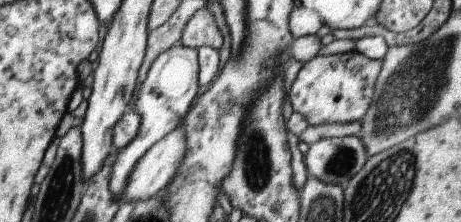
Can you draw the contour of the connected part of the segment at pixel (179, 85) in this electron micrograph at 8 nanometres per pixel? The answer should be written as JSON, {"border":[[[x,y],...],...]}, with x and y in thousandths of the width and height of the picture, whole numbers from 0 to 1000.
{"border":[[[377,194],[330,275],[321,320],[317,320],[312,365],[291,428],[291,482],[284,491],[291,509],[299,509],[304,572],[299,572],[291,626],[273,662],[256,676],[256,698],[239,752],[234,860],[252,914],[262,914],[260,887],[265,887],[273,797],[282,788],[282,770],[286,770],[291,734],[304,716],[304,698],[312,698],[332,644],[390,563],[399,518],[408,509],[408,491],[421,464],[421,437],[430,419],[427,329],[425,216],[399,212],[390,194]]]}

